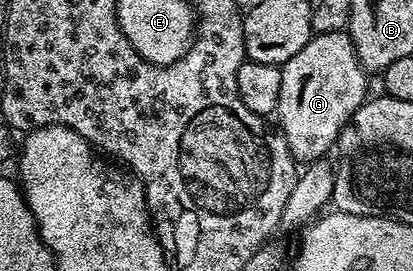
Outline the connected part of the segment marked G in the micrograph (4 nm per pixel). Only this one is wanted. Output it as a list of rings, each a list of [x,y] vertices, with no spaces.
[[[347,31],[341,33],[315,33],[293,59],[281,67],[281,95],[275,108],[279,117],[278,132],[283,134],[291,156],[299,163],[310,163],[328,156],[339,139],[343,126],[362,107],[369,97],[369,73],[359,62],[358,53]]]

